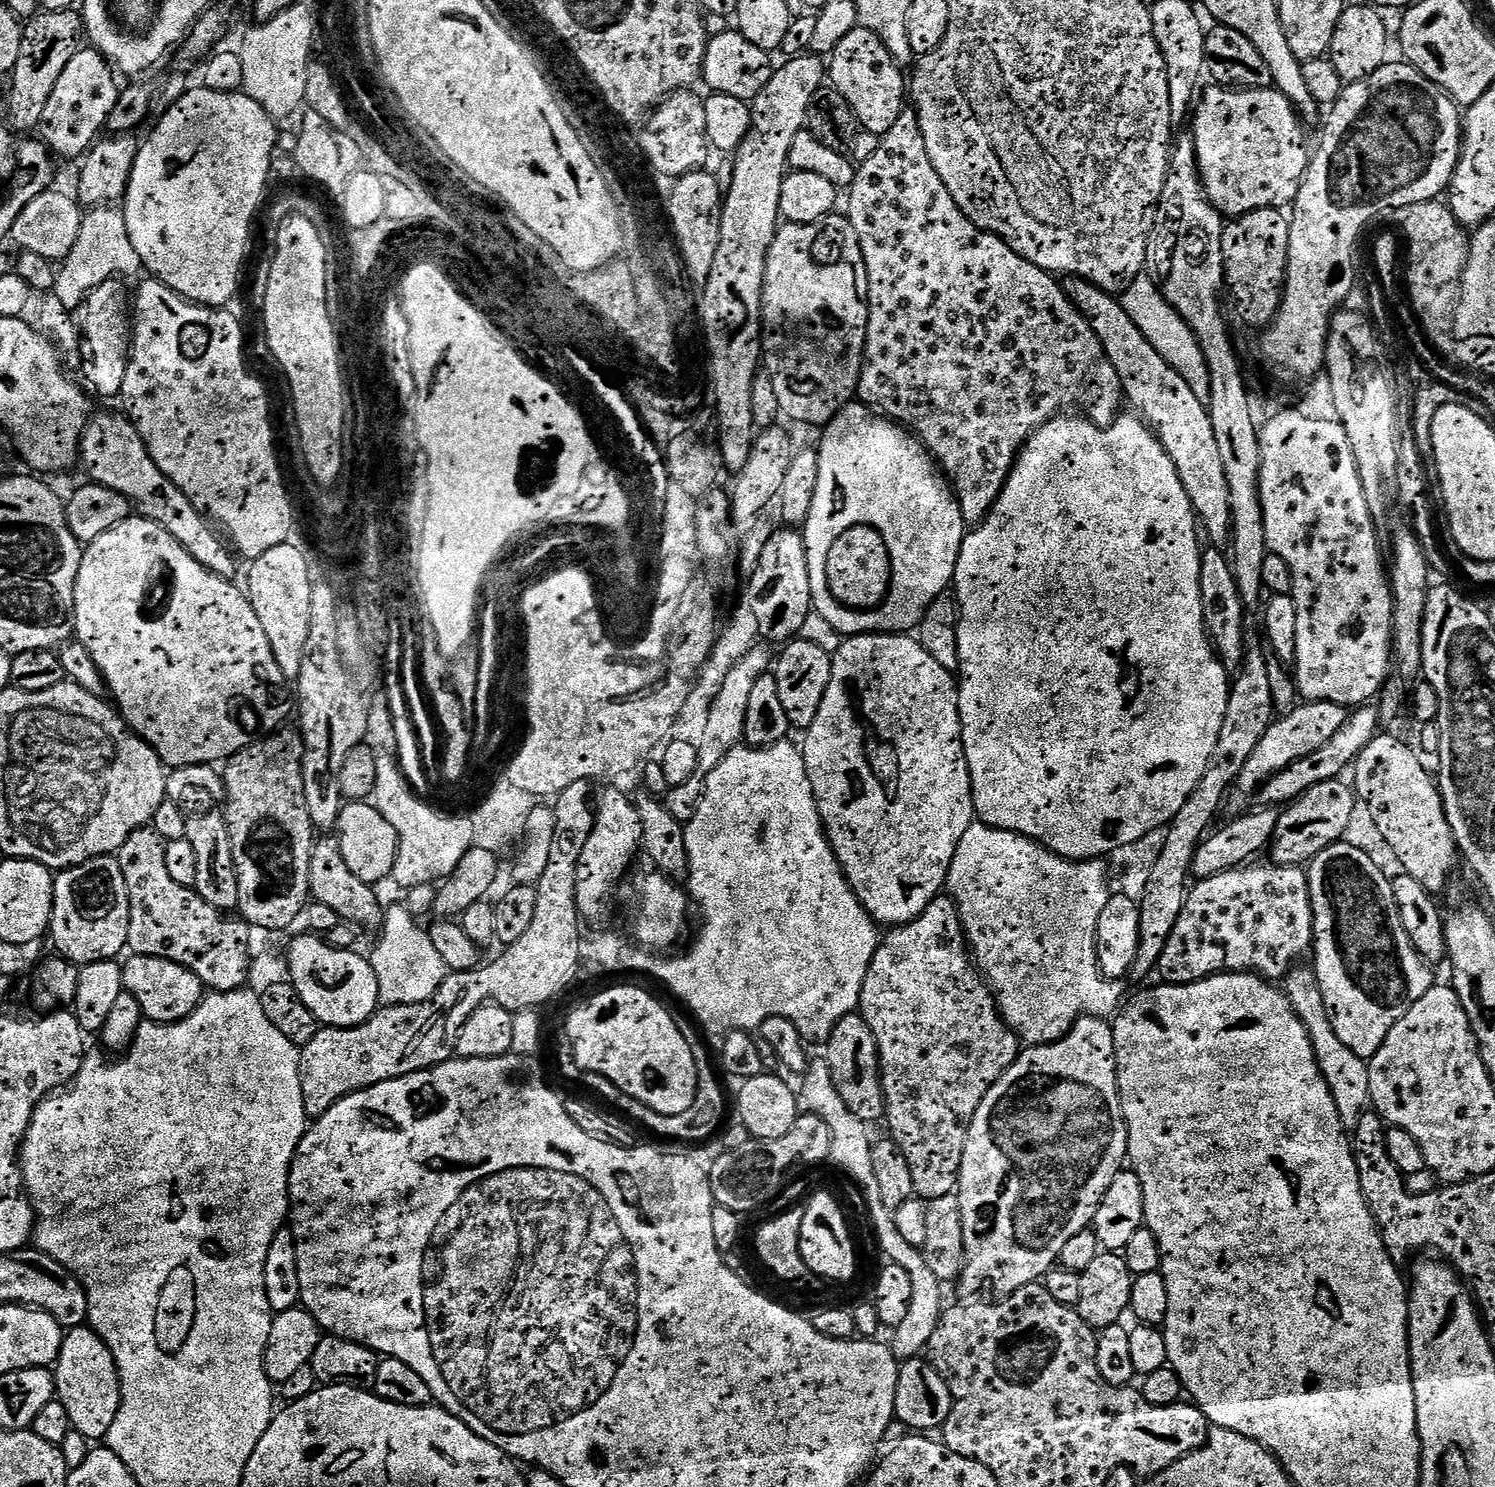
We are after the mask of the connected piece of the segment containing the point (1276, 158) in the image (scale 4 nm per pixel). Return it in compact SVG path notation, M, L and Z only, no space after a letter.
M1211 87L1203 89L1190 120L1190 135L1196 147L1196 165L1208 200L1225 218L1245 216L1247 212L1263 208L1287 209L1287 204L1289 207L1300 193L1301 181L1310 163L1310 148L1308 152L1308 140L1304 137L1306 124L1296 111L1296 106L1277 92L1275 87Z

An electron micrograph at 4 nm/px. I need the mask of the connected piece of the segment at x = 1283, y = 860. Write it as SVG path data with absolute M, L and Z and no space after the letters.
M1343 779L1331 780L1330 782L1318 782L1318 786L1314 786L1310 790L1306 790L1297 800L1292 801L1280 812L1278 818L1278 826L1272 834L1270 843L1270 852L1272 850L1271 859L1278 864L1286 864L1289 866L1307 865L1319 852L1326 850L1332 844L1341 843L1345 839L1344 836L1348 832L1348 827L1352 824L1352 819L1356 816L1356 804L1358 805L1358 797L1351 783L1344 784Z

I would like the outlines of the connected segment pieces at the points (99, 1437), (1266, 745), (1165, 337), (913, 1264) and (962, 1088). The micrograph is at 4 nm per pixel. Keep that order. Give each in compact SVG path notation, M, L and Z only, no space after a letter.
M90 1326L67 1329L54 1375L56 1396L70 1414L73 1432L82 1434L90 1442L103 1441L120 1409L120 1375L107 1342Z
M1330 702L1301 703L1293 712L1281 715L1268 729L1266 734L1262 734L1262 742L1254 749L1254 754L1250 754L1250 759L1246 761L1246 766L1242 766L1242 774L1236 780L1235 791L1252 792L1268 783L1268 778L1281 772L1286 766L1290 766L1296 760L1306 758L1306 754L1314 754L1314 750L1322 750L1338 730L1348 721L1349 709L1343 704L1331 704Z
M1141 274L1129 288L1124 289L1122 303L1126 314L1134 318L1134 326L1138 326L1142 334L1146 334L1146 342L1150 342L1150 346L1154 346L1154 350L1158 350L1158 354L1162 354L1162 358L1166 358L1166 362L1170 362L1170 366L1174 366L1174 370L1178 370L1178 374L1186 378L1186 386L1190 386L1190 390L1194 390L1200 400L1211 400L1210 374L1200 342L1188 323L1165 300L1157 281L1152 278L1147 280L1147 275Z
M868 1180L868 1184L863 1186L862 1195L864 1202L870 1212L878 1244L881 1250L888 1256L886 1257L891 1263L900 1266L906 1270L913 1283L913 1293L911 1294L910 1312L905 1317L905 1321L900 1322L898 1327L893 1331L892 1340L890 1339L890 1347L895 1354L898 1362L905 1360L917 1359L928 1346L928 1342L934 1330L937 1329L937 1323L944 1309L942 1302L942 1281L934 1274L934 1270L926 1266L923 1251L912 1246L906 1241L900 1232L898 1232L897 1224L894 1222L893 1213L890 1208L885 1205L880 1193L879 1183L875 1180Z
M941 894L918 914L909 924L901 924L893 927L892 932L881 939L880 945L876 947L874 958L870 962L870 970L866 970L866 982L862 986L860 995L860 1007L858 1009L864 1021L870 1026L870 1030L876 1039L878 1054L880 1055L880 1077L884 1087L884 1120L890 1131L890 1139L906 1154L906 1162L910 1162L910 1174L914 1178L914 1190L920 1200L927 1202L934 1198L942 1198L946 1194L956 1192L960 1182L960 1167L962 1166L962 1154L968 1137L968 1127L972 1124L974 1114L986 1098L990 1086L1002 1078L1002 1074L1016 1060L1022 1051L1021 1041L1015 1032L1008 1027L1000 1014L1000 1005L983 975L978 971L974 957L970 951L968 938L964 934L964 923L960 920L960 911L956 909L956 903L951 896Z

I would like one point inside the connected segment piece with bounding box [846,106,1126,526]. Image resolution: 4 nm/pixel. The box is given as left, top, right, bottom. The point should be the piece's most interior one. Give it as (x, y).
(972, 348)

